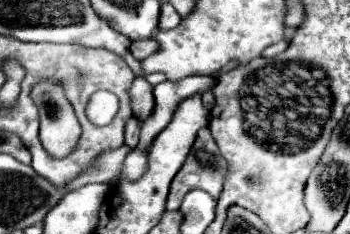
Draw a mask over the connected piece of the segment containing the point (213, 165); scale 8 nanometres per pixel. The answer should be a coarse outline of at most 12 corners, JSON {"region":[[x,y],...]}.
{"region":[[208,127],[174,177],[168,211],[178,209],[186,187],[218,199],[226,173]]}

